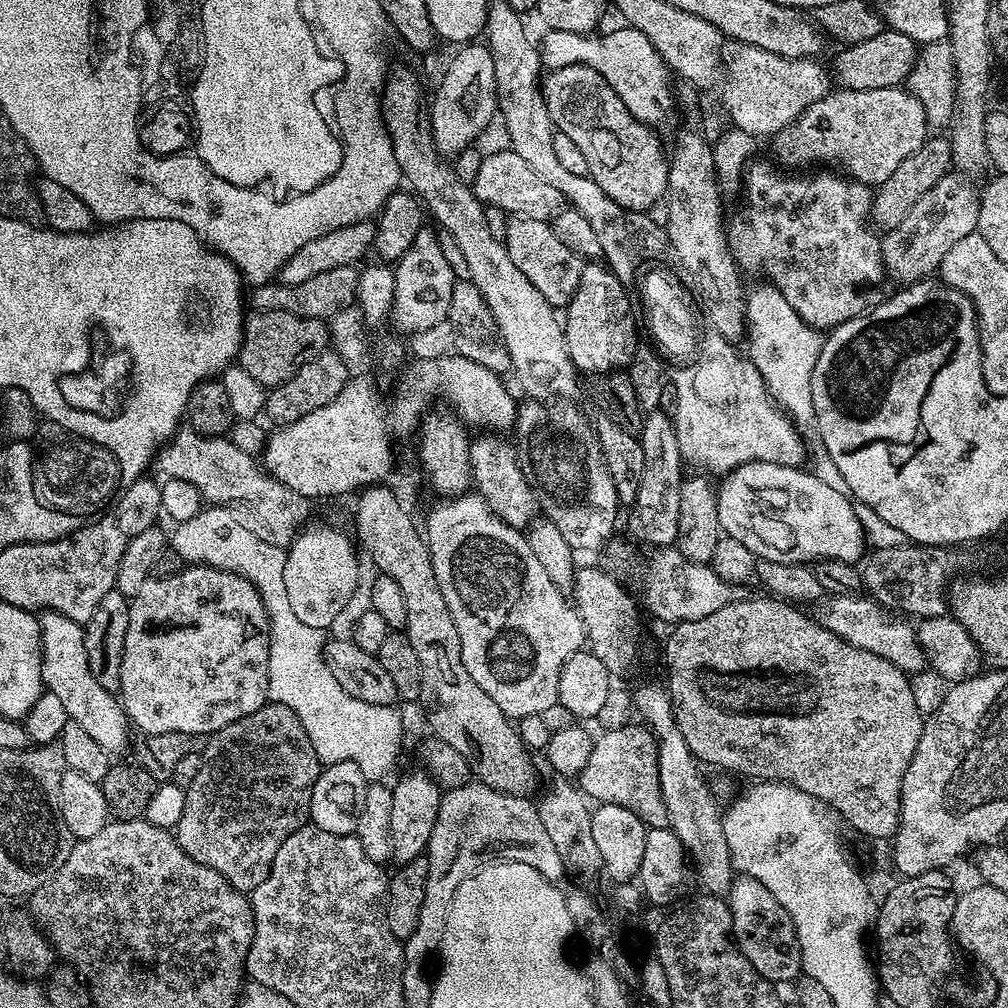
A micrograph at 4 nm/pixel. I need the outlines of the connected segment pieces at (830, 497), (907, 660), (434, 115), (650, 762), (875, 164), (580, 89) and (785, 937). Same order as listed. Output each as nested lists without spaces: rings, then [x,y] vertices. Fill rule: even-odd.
[[[754,464],[744,465],[741,468],[735,468],[730,473],[723,477],[724,485],[719,486],[716,492],[716,505],[718,506],[718,522],[720,523],[721,535],[718,546],[714,546],[714,554],[712,555],[711,567],[714,574],[718,574],[718,578],[722,578],[727,584],[735,584],[737,586],[743,585],[743,580],[752,580],[757,560],[769,560],[770,562],[782,562],[783,564],[806,564],[809,566],[815,565],[819,561],[837,560],[840,563],[848,565],[855,565],[865,555],[864,550],[864,528],[866,528],[865,521],[858,518],[858,514],[854,514],[852,509],[853,501],[847,495],[838,490],[833,490],[832,487],[826,486],[822,482],[822,478],[818,478],[815,472],[805,470],[801,467],[790,468],[782,466],[781,464]]]
[[[837,595],[827,599],[828,602],[816,613],[817,623],[838,634],[844,641],[859,649],[869,650],[887,661],[894,662],[899,669],[909,674],[915,674],[927,667],[927,656],[921,650],[917,641],[915,627],[902,620],[893,621],[878,602],[866,596]]]
[[[469,42],[453,52],[456,53],[432,96],[432,112],[430,108],[432,137],[445,158],[454,158],[462,150],[473,147],[488,123],[498,116],[494,59],[487,44]]]
[[[636,724],[612,728],[593,739],[590,759],[586,761],[586,766],[582,766],[578,787],[589,801],[597,805],[622,806],[634,813],[641,825],[644,823],[648,828],[663,828],[668,815],[660,793],[656,738],[647,727]]]
[[[903,87],[882,90],[850,92],[836,90],[810,106],[790,126],[777,132],[774,137],[776,152],[792,164],[812,164],[821,160],[821,165],[841,164],[843,171],[860,184],[878,186],[894,174],[901,162],[906,162],[914,150],[929,139],[928,115]]]
[[[571,64],[551,69],[542,80],[543,96],[555,131],[566,134],[586,157],[588,176],[618,206],[636,212],[652,210],[665,199],[668,190],[670,156],[655,127],[639,120],[594,70],[585,64]]]
[[[737,875],[733,879],[726,897],[726,903],[732,909],[732,935],[740,952],[748,959],[750,966],[762,974],[762,978],[779,982],[795,981],[801,975],[800,947],[796,941],[796,931],[790,914],[753,876]]]

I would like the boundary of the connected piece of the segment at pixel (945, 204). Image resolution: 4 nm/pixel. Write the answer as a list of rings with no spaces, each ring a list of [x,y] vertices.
[[[960,174],[943,176],[934,190],[926,190],[926,194],[914,202],[910,214],[902,218],[900,225],[883,237],[885,269],[891,275],[893,272],[901,280],[901,285],[915,284],[931,277],[928,275],[939,269],[942,258],[950,254],[950,249],[977,231],[980,198],[977,189],[972,189],[967,183],[971,184]]]

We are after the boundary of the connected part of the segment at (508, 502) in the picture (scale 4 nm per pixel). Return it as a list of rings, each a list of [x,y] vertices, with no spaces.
[[[502,438],[492,439],[496,440],[473,439],[468,446],[475,491],[487,502],[492,513],[502,518],[502,522],[506,522],[512,528],[527,529],[528,525],[538,516],[535,495],[519,468],[519,460],[513,445],[500,440]]]

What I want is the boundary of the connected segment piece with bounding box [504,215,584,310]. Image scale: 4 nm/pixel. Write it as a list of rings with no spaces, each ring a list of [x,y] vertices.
[[[509,215],[506,226],[504,248],[510,254],[510,259],[526,278],[546,298],[546,302],[557,310],[567,309],[580,285],[580,275],[584,264],[570,246],[565,246],[559,238],[554,238],[554,230],[547,220],[535,220],[525,216]]]

